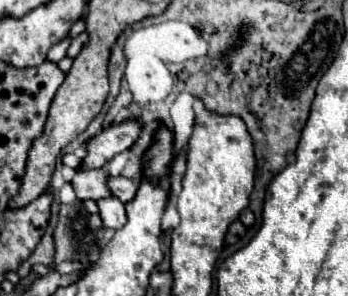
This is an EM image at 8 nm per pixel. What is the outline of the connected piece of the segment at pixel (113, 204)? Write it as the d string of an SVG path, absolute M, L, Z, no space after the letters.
M109 196L109 198L103 198L97 202L99 204L99 214L103 218L103 226L105 228L113 228L113 230L119 230L125 226L127 222L127 214L125 214L125 204L115 198L115 196Z

